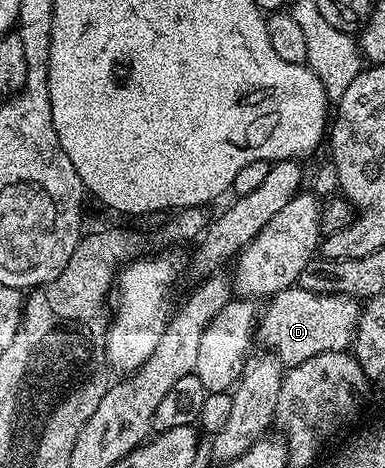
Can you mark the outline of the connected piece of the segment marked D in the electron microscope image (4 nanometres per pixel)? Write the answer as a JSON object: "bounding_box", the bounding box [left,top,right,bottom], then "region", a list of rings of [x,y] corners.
{"bounding_box":[256,286,360,368],"region":[[[295,286],[285,288],[282,292],[269,297],[261,313],[256,329],[256,340],[263,344],[267,353],[278,357],[280,363],[286,368],[294,368],[300,362],[308,362],[308,358],[316,358],[316,354],[325,352],[345,352],[353,345],[354,336],[358,333],[358,313],[360,304],[355,297],[339,296],[337,294],[319,294],[310,292],[307,288]]]}

